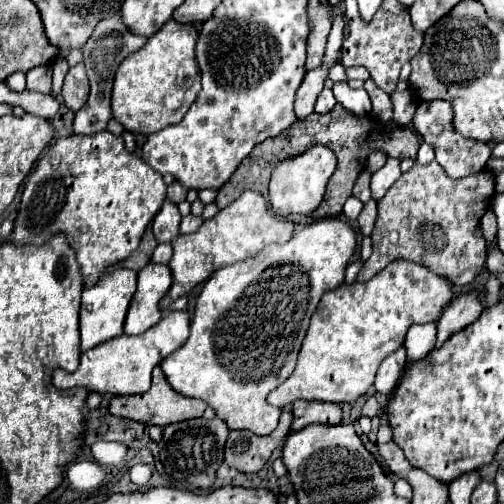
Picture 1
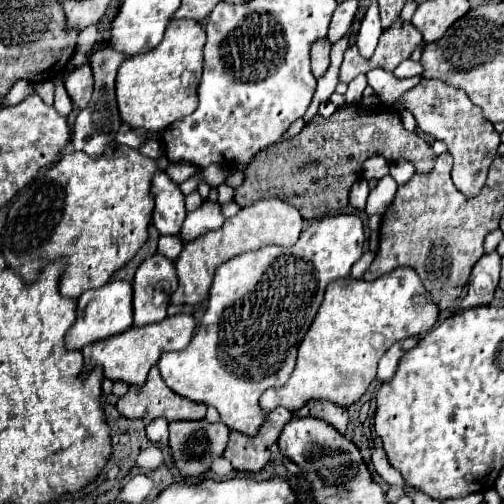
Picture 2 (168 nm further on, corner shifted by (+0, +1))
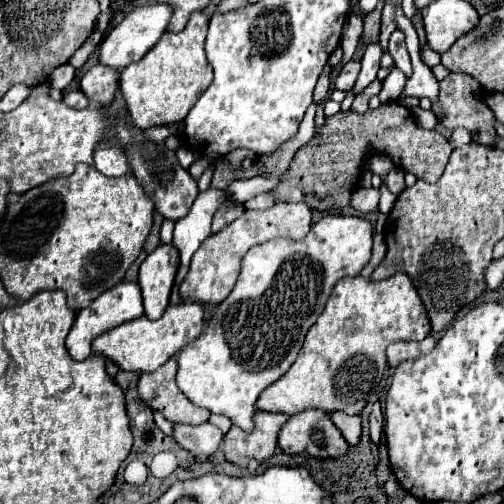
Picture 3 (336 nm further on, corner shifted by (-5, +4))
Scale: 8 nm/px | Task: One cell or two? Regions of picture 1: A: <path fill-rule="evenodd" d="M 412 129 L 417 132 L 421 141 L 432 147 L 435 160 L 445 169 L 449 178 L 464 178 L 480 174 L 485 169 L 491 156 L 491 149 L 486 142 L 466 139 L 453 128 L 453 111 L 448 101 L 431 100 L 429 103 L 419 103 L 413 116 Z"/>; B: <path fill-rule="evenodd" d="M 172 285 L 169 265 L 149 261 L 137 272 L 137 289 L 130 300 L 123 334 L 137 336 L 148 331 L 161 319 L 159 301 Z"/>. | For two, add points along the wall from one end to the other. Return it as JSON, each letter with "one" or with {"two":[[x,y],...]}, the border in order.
{"A":"one","B":"one"}

